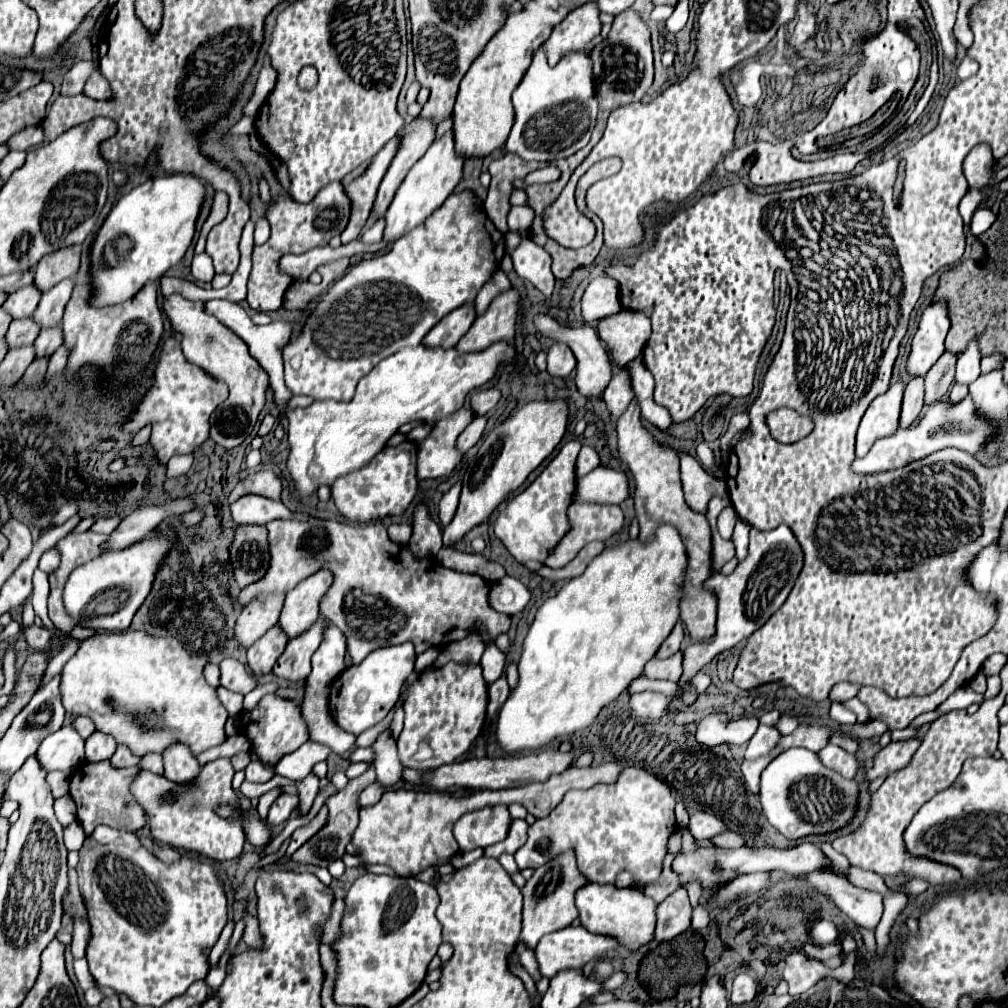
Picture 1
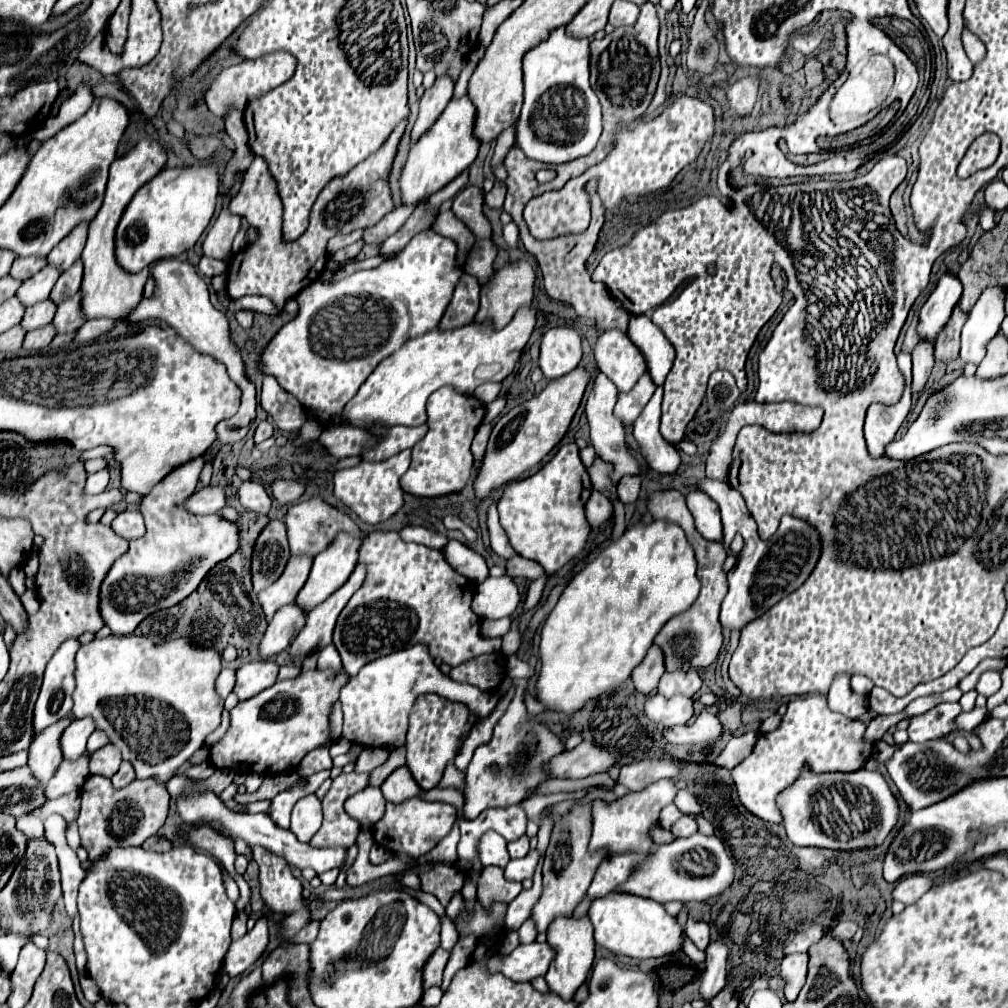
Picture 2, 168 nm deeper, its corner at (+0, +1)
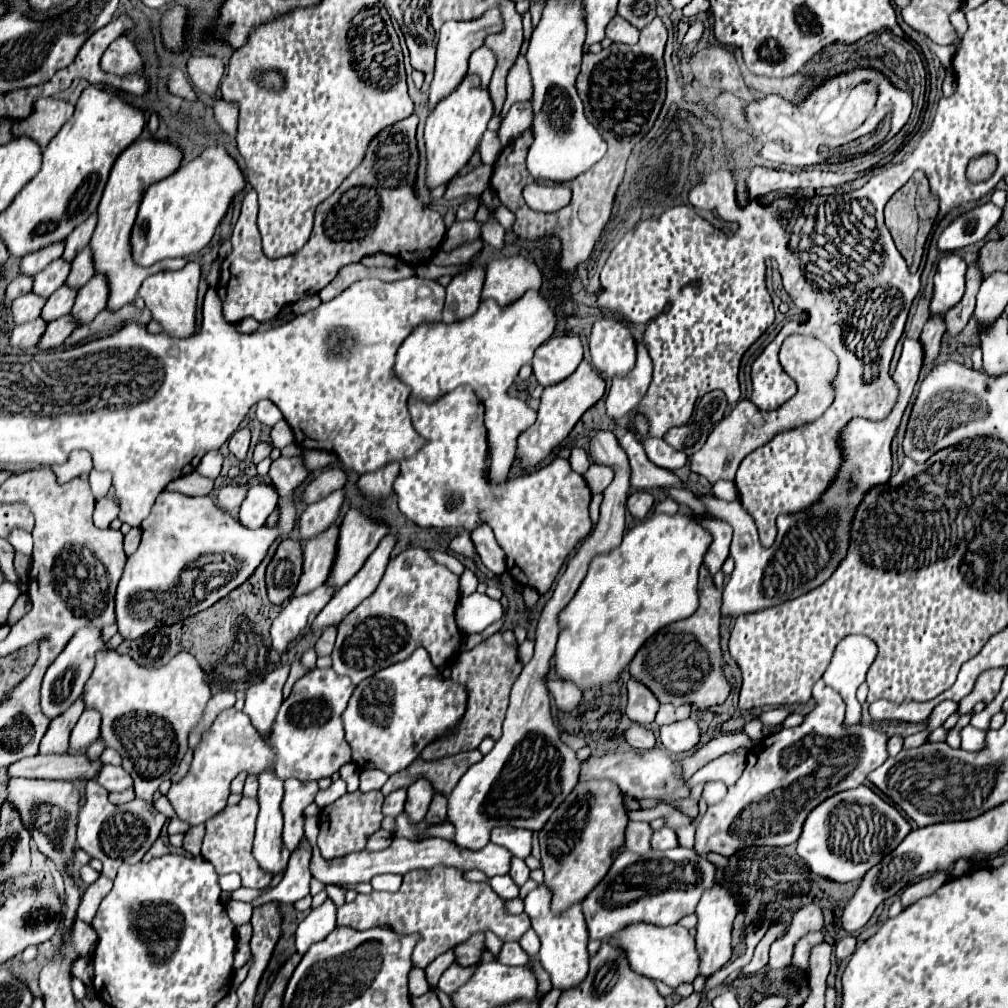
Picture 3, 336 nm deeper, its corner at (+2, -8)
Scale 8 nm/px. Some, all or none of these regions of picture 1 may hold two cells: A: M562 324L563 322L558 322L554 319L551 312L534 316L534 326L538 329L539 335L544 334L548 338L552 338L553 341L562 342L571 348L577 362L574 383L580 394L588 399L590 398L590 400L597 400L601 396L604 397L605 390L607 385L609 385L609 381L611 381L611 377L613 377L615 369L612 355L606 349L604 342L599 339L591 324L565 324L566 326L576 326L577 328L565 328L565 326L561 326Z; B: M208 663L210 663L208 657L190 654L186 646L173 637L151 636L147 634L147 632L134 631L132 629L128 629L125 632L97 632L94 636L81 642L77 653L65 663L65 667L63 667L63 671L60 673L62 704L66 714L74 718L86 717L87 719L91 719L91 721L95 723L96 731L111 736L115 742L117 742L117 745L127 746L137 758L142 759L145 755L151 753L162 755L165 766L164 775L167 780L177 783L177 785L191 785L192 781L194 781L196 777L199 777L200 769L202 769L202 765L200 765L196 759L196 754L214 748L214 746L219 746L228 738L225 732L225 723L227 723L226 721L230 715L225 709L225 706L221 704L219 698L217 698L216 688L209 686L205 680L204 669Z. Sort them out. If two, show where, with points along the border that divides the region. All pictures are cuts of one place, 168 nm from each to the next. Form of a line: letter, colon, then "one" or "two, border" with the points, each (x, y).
A: one
B: two, border (162, 755), (162, 752), (171, 743), (183, 743), (195, 755)

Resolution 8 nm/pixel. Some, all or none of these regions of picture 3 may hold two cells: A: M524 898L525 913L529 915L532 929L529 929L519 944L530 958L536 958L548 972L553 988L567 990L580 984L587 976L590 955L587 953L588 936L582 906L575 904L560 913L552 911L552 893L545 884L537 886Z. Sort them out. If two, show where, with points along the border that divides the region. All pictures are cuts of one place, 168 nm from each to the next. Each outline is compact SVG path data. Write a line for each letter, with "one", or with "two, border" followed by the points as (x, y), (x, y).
A: two, border (532, 928), (539, 941), (536, 957)

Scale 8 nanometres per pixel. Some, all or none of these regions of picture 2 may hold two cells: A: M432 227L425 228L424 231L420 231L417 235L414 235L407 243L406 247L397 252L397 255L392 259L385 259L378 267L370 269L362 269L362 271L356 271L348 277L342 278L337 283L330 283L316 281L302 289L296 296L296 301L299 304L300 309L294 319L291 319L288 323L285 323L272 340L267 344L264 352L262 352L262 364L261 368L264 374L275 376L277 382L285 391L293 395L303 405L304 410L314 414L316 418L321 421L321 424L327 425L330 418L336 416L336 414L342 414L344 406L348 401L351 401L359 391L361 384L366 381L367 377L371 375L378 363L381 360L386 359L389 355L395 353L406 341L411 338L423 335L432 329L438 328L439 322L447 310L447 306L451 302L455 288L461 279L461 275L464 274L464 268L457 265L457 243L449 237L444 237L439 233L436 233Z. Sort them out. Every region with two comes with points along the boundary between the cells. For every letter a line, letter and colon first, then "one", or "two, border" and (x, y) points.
A: one

